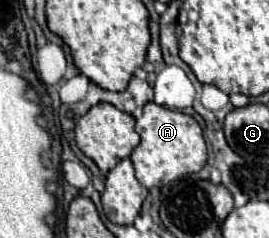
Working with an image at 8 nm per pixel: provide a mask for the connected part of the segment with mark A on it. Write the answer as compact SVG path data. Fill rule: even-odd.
M145 103L145 107L137 111L135 131L139 133L141 143L131 153L131 161L137 171L137 181L147 189L163 187L175 179L181 179L183 175L197 173L207 163L207 145L203 131L191 115L171 111L157 103Z

